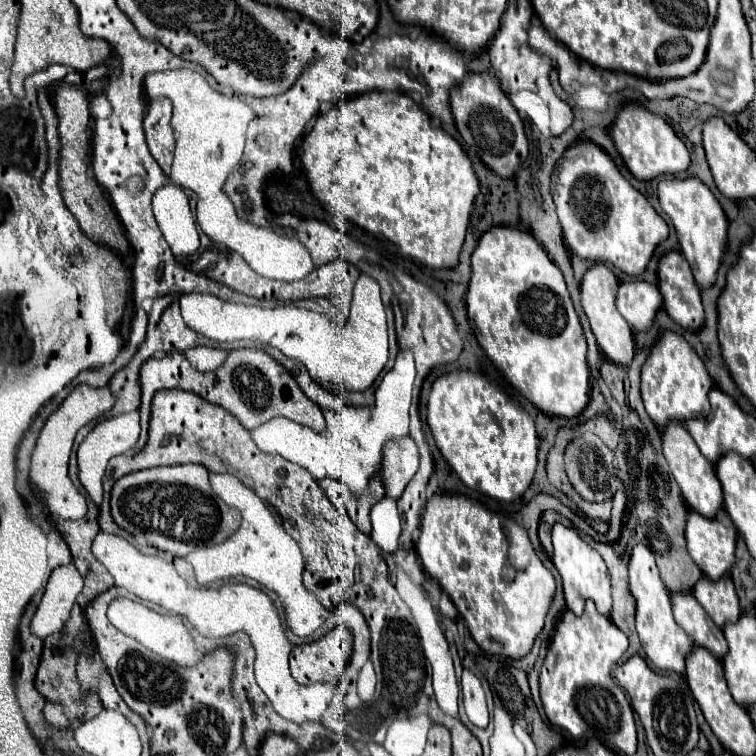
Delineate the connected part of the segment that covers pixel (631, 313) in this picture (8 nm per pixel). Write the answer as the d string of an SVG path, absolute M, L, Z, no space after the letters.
M647 281L621 283L617 293L617 309L633 331L647 331L653 325L655 313L661 309L663 297L657 285Z

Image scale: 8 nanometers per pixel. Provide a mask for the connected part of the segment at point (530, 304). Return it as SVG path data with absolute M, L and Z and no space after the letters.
M491 227L483 233L471 259L473 275L467 289L467 313L487 357L537 409L547 415L577 417L589 403L589 367L585 359L587 343L561 271L553 265L543 245L535 241L531 233L513 227Z

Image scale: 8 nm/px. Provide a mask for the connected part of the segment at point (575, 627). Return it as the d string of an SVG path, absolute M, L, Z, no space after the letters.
M587 601L581 617L575 617L575 613L567 609L547 649L539 685L547 719L553 725L567 729L575 739L593 735L603 743L633 755L637 749L633 707L625 691L611 677L611 667L627 651L627 645L627 635L619 631L609 617L601 615L593 601Z

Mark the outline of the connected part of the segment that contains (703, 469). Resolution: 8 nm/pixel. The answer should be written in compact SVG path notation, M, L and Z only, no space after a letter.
M671 421L663 429L663 455L671 467L671 473L681 489L681 495L683 495L687 507L709 519L715 517L717 511L723 507L723 493L721 493L719 479L715 475L715 465L701 455L693 437L689 435L689 431L677 421Z

